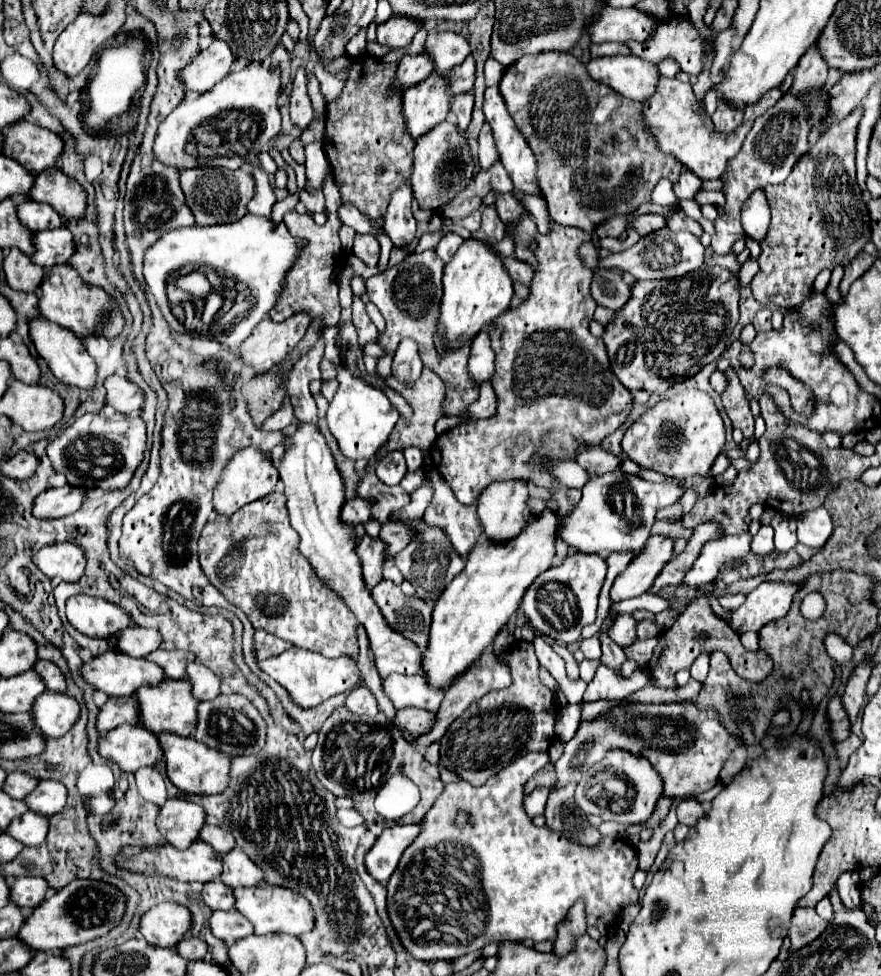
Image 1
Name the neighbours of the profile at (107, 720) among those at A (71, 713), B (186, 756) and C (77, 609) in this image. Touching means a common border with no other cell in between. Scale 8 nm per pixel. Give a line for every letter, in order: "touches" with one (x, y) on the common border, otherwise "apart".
A: apart
B: apart
C: apart

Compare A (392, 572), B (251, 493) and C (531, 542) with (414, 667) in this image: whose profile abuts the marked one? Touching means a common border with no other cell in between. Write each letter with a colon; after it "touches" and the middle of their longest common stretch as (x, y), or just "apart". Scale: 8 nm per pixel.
A: apart
B: touches (278, 471)
C: touches (422, 661)

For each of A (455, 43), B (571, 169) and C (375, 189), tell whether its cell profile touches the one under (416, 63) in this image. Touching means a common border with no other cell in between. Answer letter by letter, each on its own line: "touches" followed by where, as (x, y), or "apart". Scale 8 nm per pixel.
A: touches (431, 60)
B: apart
C: touches (395, 75)

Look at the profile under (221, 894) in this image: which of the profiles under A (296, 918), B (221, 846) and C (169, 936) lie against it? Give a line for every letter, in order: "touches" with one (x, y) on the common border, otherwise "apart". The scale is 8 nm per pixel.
A: touches (234, 897)
B: apart
C: apart

